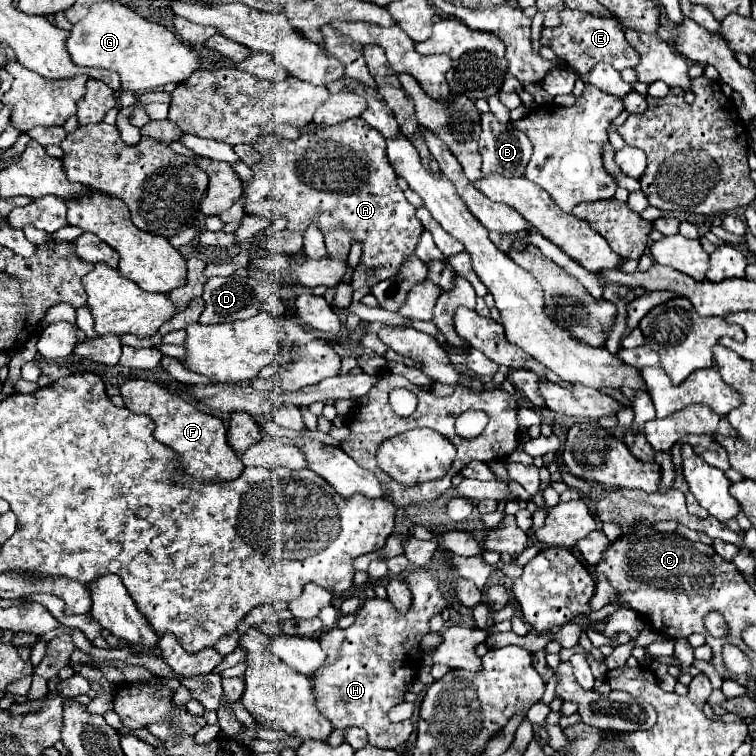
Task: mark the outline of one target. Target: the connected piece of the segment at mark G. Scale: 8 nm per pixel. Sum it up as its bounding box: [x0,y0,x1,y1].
[66,2,200,107]

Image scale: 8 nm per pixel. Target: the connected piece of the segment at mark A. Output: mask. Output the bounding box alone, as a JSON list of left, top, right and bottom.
[204,118,424,288]

